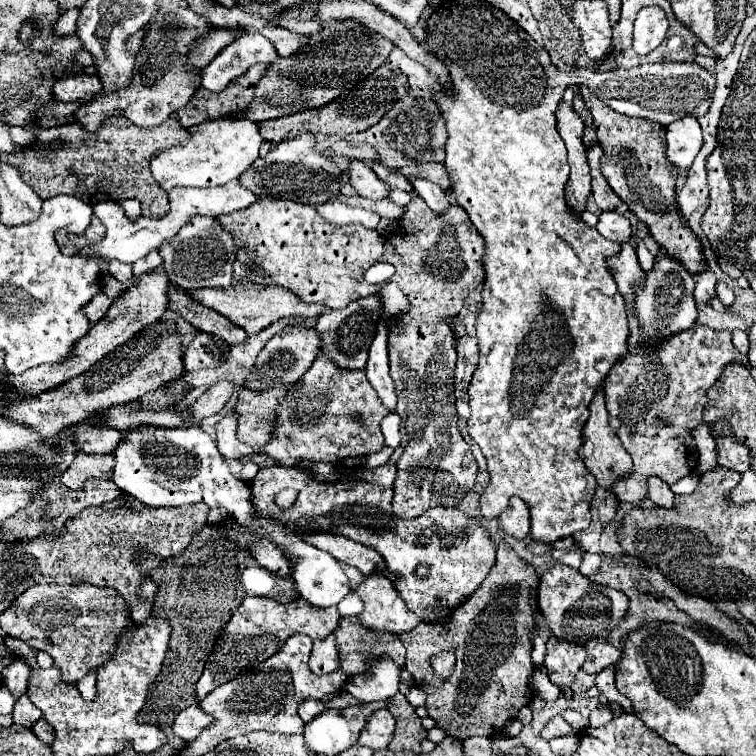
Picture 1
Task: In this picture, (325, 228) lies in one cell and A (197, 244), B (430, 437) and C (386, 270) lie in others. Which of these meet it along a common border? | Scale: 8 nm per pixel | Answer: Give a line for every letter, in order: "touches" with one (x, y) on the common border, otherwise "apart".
A: touches (235, 247)
B: touches (384, 248)
C: touches (369, 280)

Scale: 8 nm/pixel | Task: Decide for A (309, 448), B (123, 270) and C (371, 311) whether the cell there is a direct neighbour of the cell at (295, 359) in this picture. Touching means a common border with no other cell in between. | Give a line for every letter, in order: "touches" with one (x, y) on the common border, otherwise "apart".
A: touches (307, 369)
B: apart
C: touches (318, 336)

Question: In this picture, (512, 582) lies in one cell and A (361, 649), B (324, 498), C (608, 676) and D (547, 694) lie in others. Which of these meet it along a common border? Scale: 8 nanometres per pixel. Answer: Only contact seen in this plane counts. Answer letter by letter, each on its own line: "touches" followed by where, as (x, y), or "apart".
A: touches (405, 649)
B: touches (468, 598)
C: apart
D: touches (528, 681)

